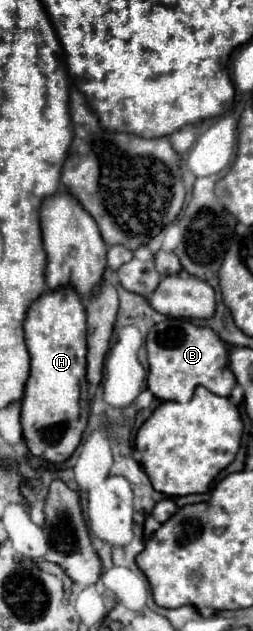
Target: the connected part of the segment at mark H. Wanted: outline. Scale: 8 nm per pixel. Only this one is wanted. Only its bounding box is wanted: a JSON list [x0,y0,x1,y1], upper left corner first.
[21,288,85,464]

